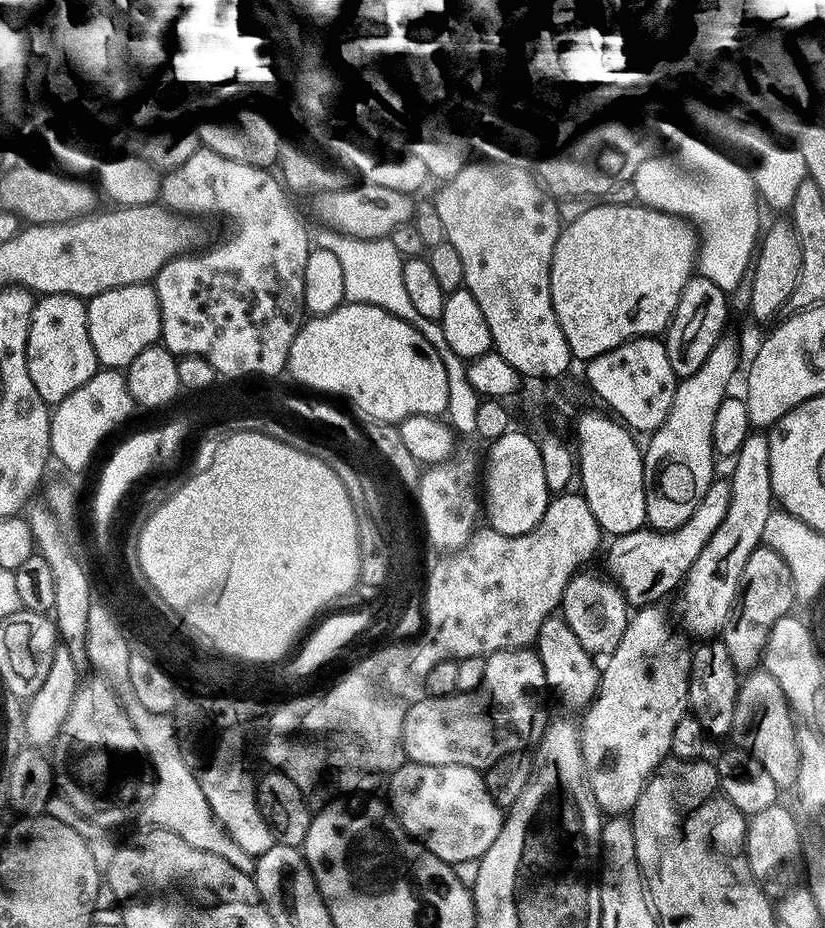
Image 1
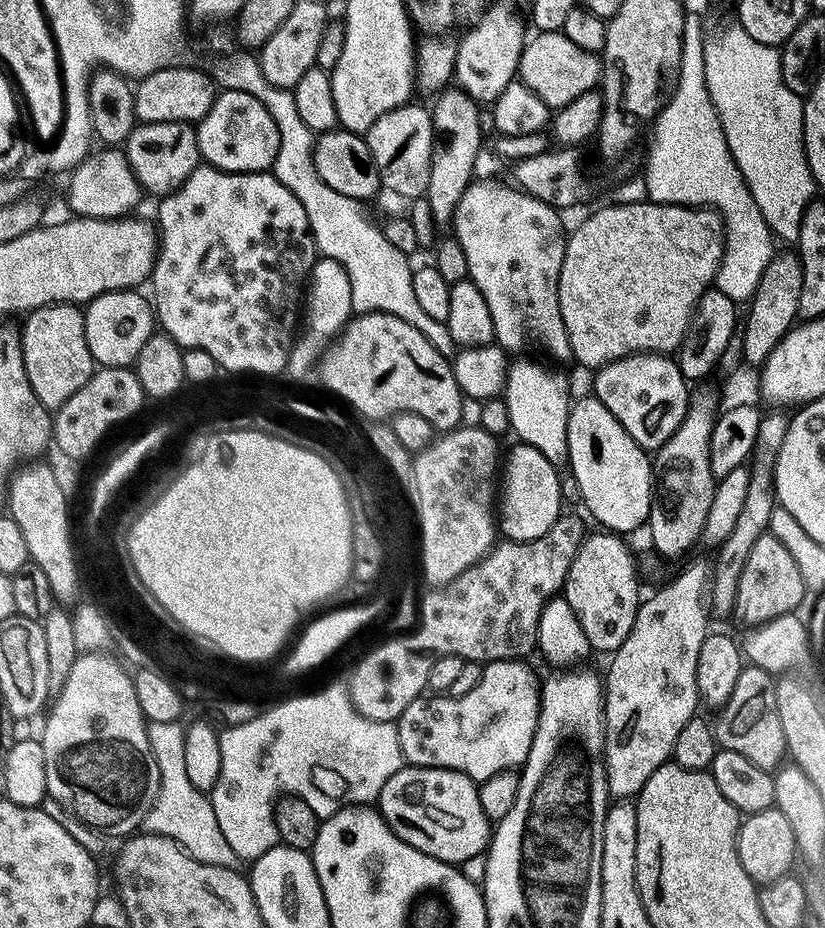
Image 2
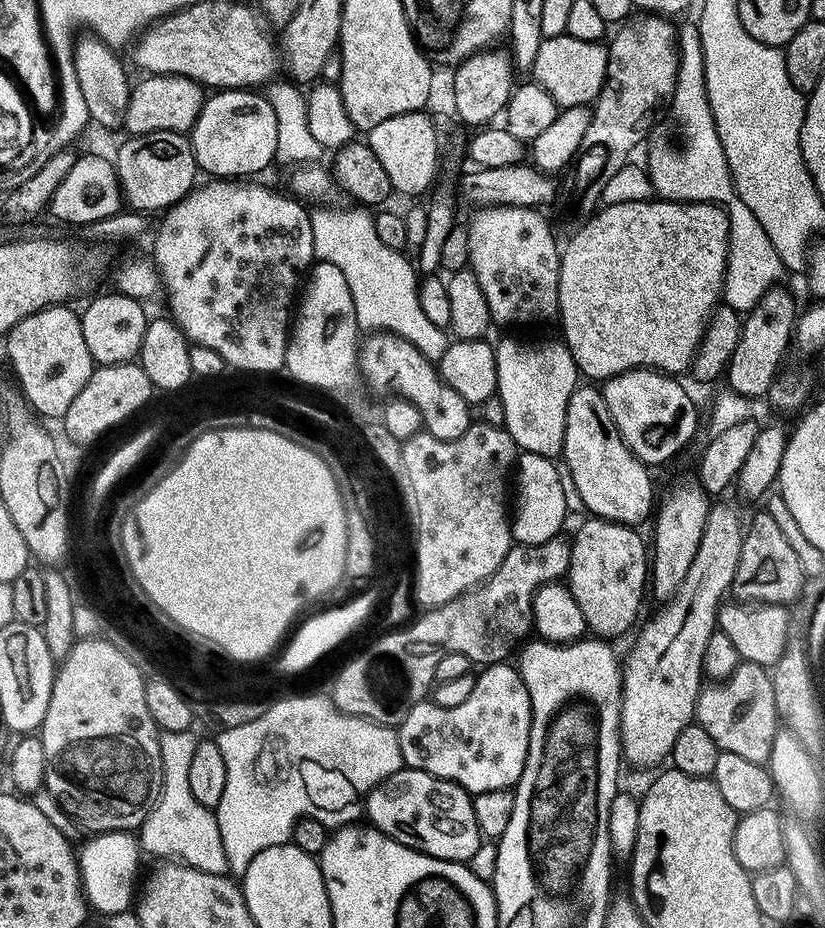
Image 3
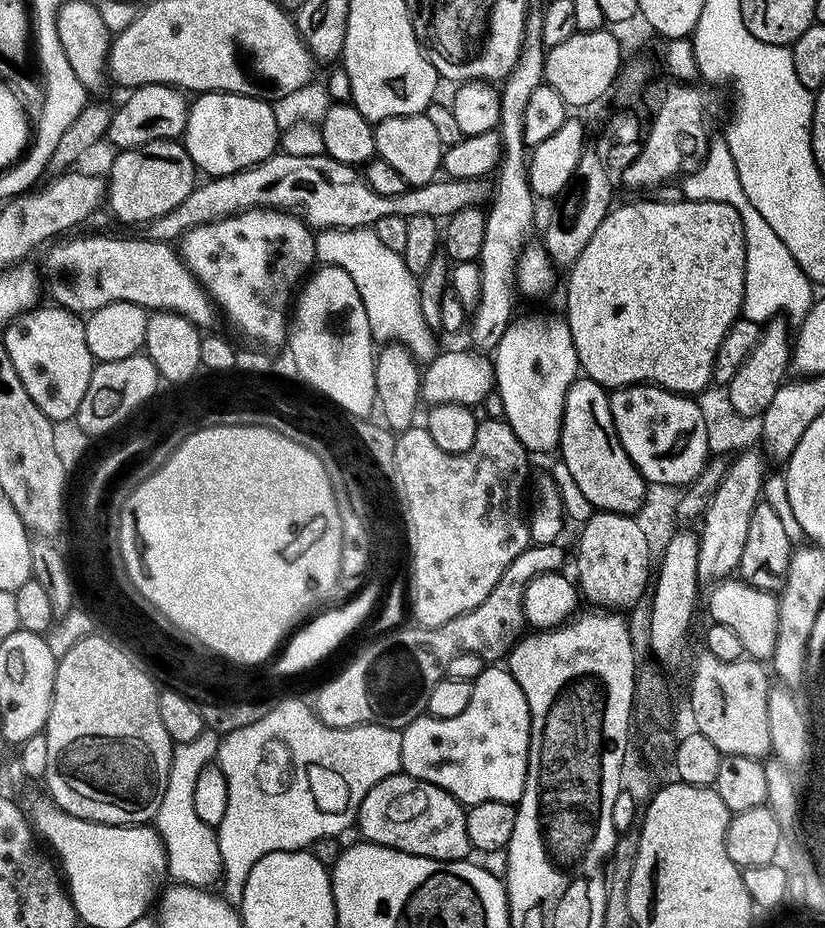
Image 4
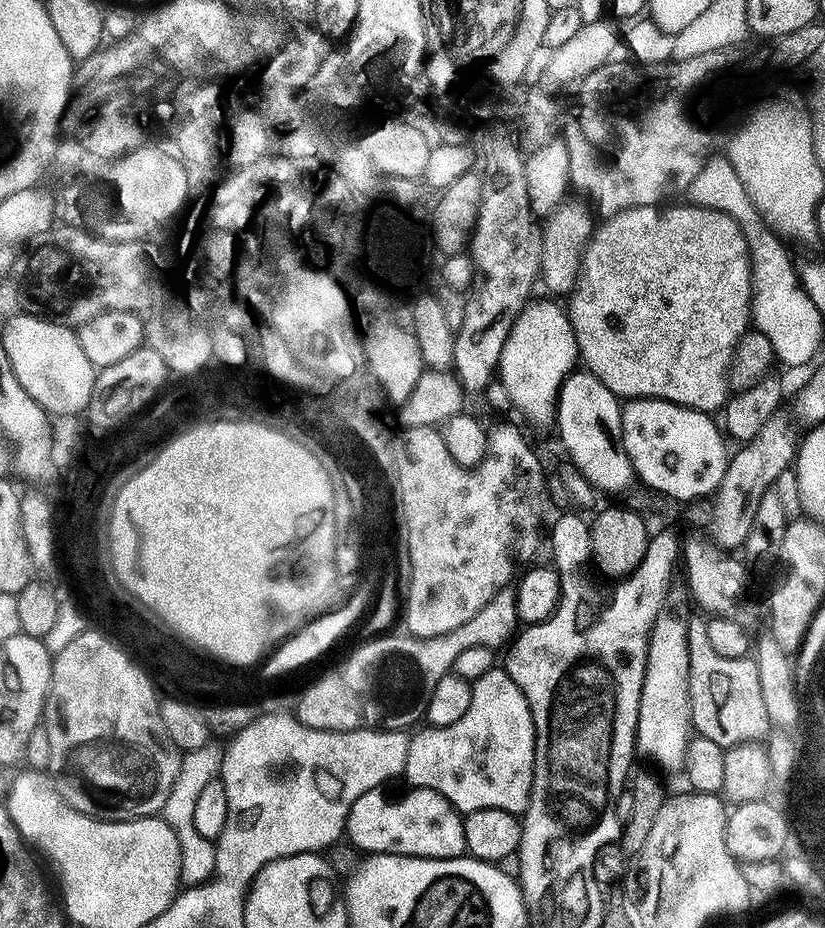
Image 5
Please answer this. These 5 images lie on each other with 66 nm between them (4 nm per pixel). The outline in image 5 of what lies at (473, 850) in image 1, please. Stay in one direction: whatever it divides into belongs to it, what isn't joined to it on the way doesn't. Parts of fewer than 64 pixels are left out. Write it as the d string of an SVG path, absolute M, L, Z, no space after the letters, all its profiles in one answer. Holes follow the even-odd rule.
M383 787L371 788L352 803L346 821L346 840L352 848L364 854L421 856L427 860L465 855L466 834L461 813L442 794L414 787L409 787L405 796L400 792L387 796L384 791Z

